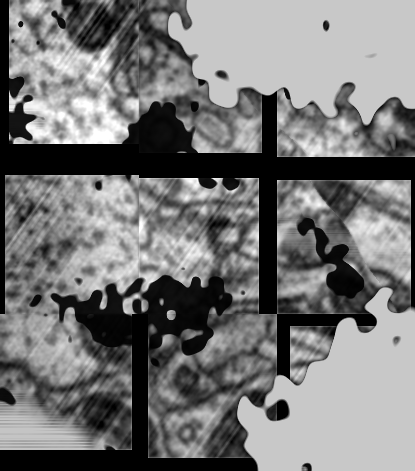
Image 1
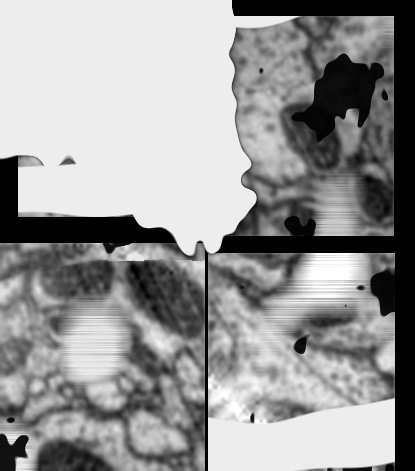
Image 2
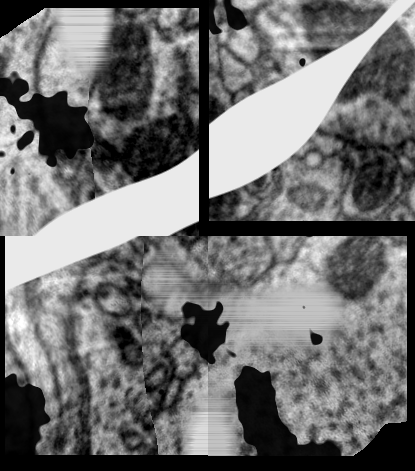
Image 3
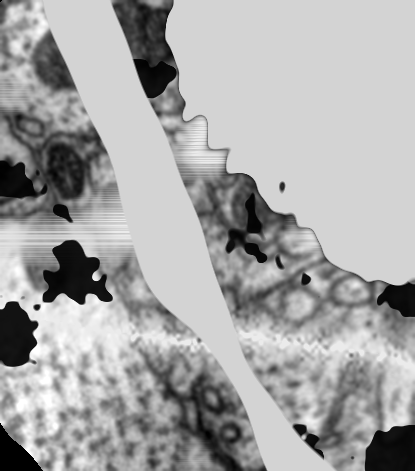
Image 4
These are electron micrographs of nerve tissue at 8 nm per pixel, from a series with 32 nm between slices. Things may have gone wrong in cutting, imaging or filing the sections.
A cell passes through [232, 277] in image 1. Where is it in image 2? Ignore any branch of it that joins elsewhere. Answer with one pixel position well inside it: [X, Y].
[136, 277]

